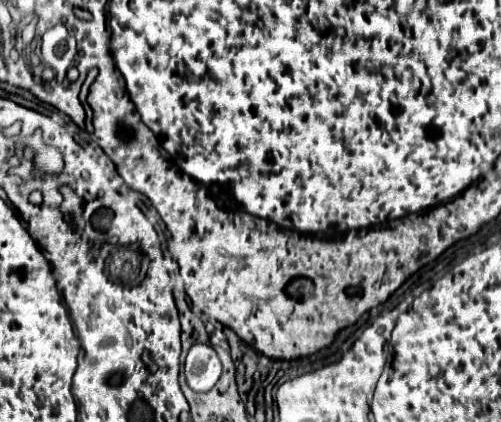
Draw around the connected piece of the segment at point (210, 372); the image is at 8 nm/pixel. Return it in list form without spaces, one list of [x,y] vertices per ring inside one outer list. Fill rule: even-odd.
[[[194,343],[186,355],[184,375],[194,391],[210,391],[222,375],[222,363],[210,345]]]

